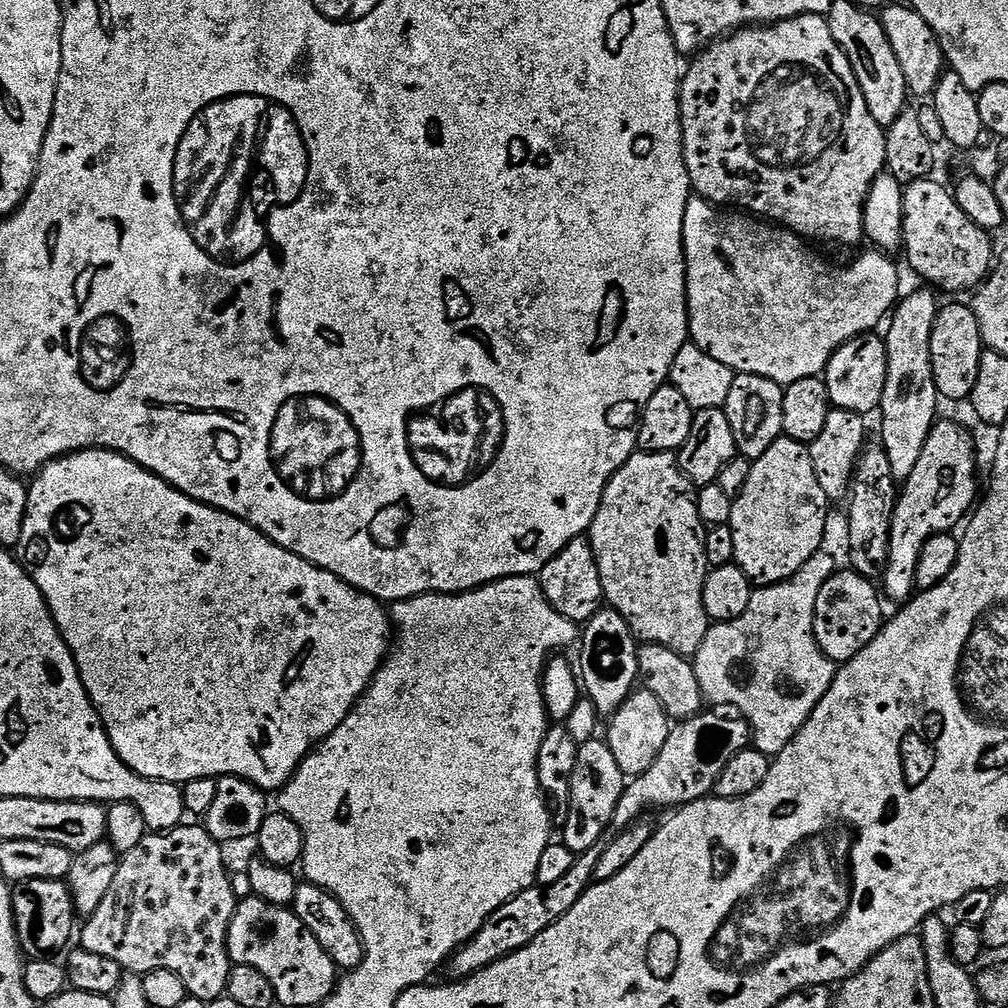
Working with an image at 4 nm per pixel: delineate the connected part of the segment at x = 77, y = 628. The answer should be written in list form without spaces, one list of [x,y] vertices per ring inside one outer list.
[[[87,448],[81,452],[72,452],[69,456],[59,456],[57,460],[45,464],[39,472],[35,473],[34,479],[28,484],[28,505],[24,515],[24,525],[22,526],[22,538],[18,545],[19,555],[22,557],[24,569],[28,571],[28,577],[38,586],[38,590],[44,595],[48,609],[52,611],[54,622],[66,642],[68,652],[74,658],[76,671],[80,673],[80,684],[86,690],[90,702],[96,708],[100,720],[104,723],[106,734],[114,746],[114,750],[120,756],[120,762],[130,772],[136,773],[142,780],[161,780],[171,784],[185,785],[198,778],[219,778],[222,776],[241,776],[248,780],[254,787],[262,789],[265,794],[275,793],[284,787],[293,774],[300,769],[300,763],[308,756],[309,752],[317,744],[327,738],[355,708],[361,696],[368,691],[369,684],[376,679],[376,673],[380,671],[385,660],[390,655],[388,639],[393,639],[394,624],[390,619],[390,612],[381,601],[374,596],[368,596],[365,592],[360,592],[357,588],[352,588],[345,580],[340,580],[333,572],[328,572],[325,568],[320,568],[317,564],[312,564],[309,560],[304,560],[298,554],[278,546],[271,538],[265,536],[254,526],[250,526],[245,520],[240,520],[228,512],[220,512],[216,508],[211,508],[208,504],[203,504],[197,500],[192,500],[186,494],[182,494],[172,485],[165,482],[160,476],[156,476],[150,470],[146,470],[138,462],[131,460],[129,456],[124,456],[121,452],[112,452],[109,448]]]

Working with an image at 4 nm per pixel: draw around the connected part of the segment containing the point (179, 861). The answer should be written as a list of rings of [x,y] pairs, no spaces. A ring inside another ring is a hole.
[[[181,826],[172,828],[169,832],[145,834],[142,842],[138,842],[138,846],[134,846],[134,850],[123,853],[119,857],[120,865],[114,874],[114,882],[110,886],[102,906],[98,906],[98,910],[94,910],[94,914],[87,917],[85,924],[88,925],[85,928],[83,925],[79,929],[78,944],[80,940],[79,947],[83,951],[90,954],[102,954],[106,958],[118,962],[118,966],[125,973],[143,974],[145,972],[153,972],[154,970],[170,970],[174,974],[178,974],[178,978],[182,978],[188,995],[207,1002],[209,1000],[217,1000],[220,996],[225,995],[228,990],[228,979],[231,978],[231,972],[234,967],[232,957],[228,954],[228,927],[232,921],[232,915],[236,913],[238,895],[236,896],[235,890],[232,889],[232,880],[228,877],[228,864],[224,861],[225,849],[203,826],[196,826],[196,828],[188,827]]]

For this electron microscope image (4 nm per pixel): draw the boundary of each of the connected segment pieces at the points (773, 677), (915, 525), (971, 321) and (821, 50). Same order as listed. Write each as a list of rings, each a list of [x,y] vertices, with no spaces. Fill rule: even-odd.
[[[827,550],[816,552],[802,570],[777,584],[760,586],[753,591],[750,606],[738,618],[721,620],[708,629],[702,646],[696,652],[692,665],[698,674],[698,686],[702,686],[705,701],[712,706],[735,708],[748,721],[754,733],[754,747],[768,757],[775,758],[802,730],[802,726],[814,714],[822,698],[830,690],[836,677],[837,665],[822,654],[814,630],[814,606],[818,606],[818,594],[822,586],[838,570],[836,560]]]
[[[937,419],[930,438],[926,438],[922,458],[918,458],[918,466],[914,466],[914,474],[903,481],[898,492],[890,526],[890,558],[882,577],[882,592],[889,601],[912,599],[917,591],[916,571],[924,543],[932,536],[951,533],[952,527],[973,511],[977,500],[976,448],[972,445],[972,436],[956,420]]]
[[[948,304],[939,309],[934,322],[934,330],[930,334],[930,362],[934,370],[934,382],[941,397],[948,400],[967,401],[974,390],[974,382],[978,382],[978,364],[985,352],[982,334],[978,330],[978,318],[974,310],[967,304]]]
[[[799,16],[789,20],[779,20],[777,24],[741,28],[739,32],[733,32],[719,40],[712,41],[707,48],[697,52],[689,64],[692,65],[689,68],[687,65],[680,81],[680,125],[684,139],[686,170],[690,174],[693,193],[710,204],[731,206],[733,209],[743,210],[757,218],[767,218],[812,242],[825,240],[828,244],[856,244],[859,240],[863,241],[865,239],[864,203],[868,200],[872,183],[886,168],[886,132],[878,122],[874,122],[874,118],[866,106],[866,98],[858,86],[858,78],[854,74],[846,54],[840,49],[838,42],[834,42],[834,34],[830,34],[827,19],[822,16]],[[830,100],[836,100],[838,106],[848,107],[848,122],[844,132],[832,132],[832,128],[820,128],[816,124],[818,118],[814,118],[814,116],[828,112],[828,110],[818,110],[818,108],[822,108],[822,102],[826,102],[824,106],[830,106]],[[744,108],[750,110],[752,128],[756,130],[756,136],[758,136],[760,156],[768,162],[780,162],[784,166],[790,160],[822,156],[824,152],[828,152],[832,148],[836,148],[836,152],[828,152],[828,156],[824,156],[824,160],[820,160],[820,164],[812,164],[812,168],[804,168],[804,172],[768,172],[768,168],[760,168],[760,176],[756,176],[756,160],[752,160],[752,156],[748,156],[748,148],[744,148]]]

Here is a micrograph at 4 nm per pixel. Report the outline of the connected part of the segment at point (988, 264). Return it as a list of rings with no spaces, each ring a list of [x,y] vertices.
[[[919,180],[904,189],[904,247],[908,264],[941,293],[968,292],[980,287],[994,265],[993,237],[956,205],[956,197],[936,181]]]

